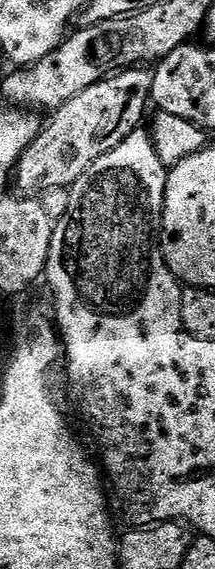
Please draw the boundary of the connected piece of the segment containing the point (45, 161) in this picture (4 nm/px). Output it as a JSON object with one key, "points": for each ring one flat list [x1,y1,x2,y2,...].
{"points":[[139,65,126,71,115,71,113,75,96,81,96,85,88,85,84,93,76,93,72,101,59,107,45,120,36,141,32,141,20,157,16,168,17,190,41,193,53,187,73,187,93,163,104,157,104,153,116,149,124,137,143,126,146,106,149,108,152,103,153,80,153,74]]}

